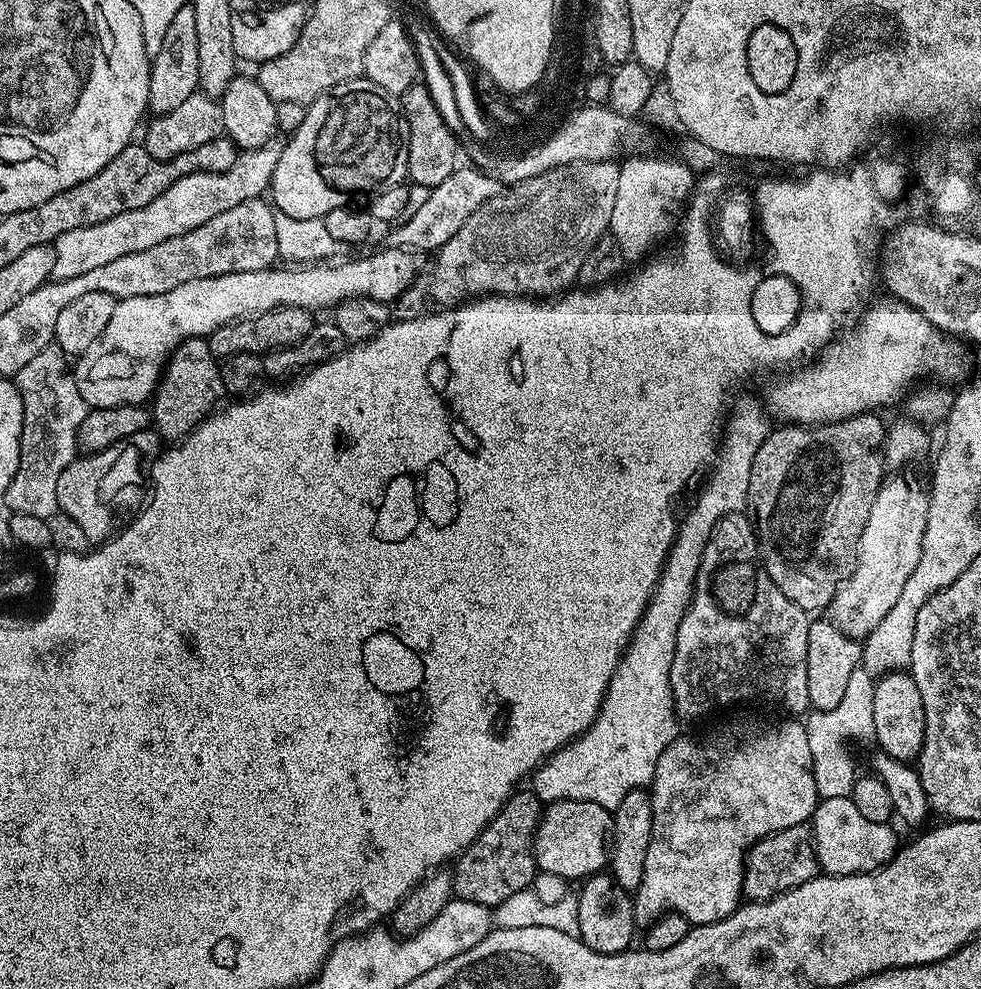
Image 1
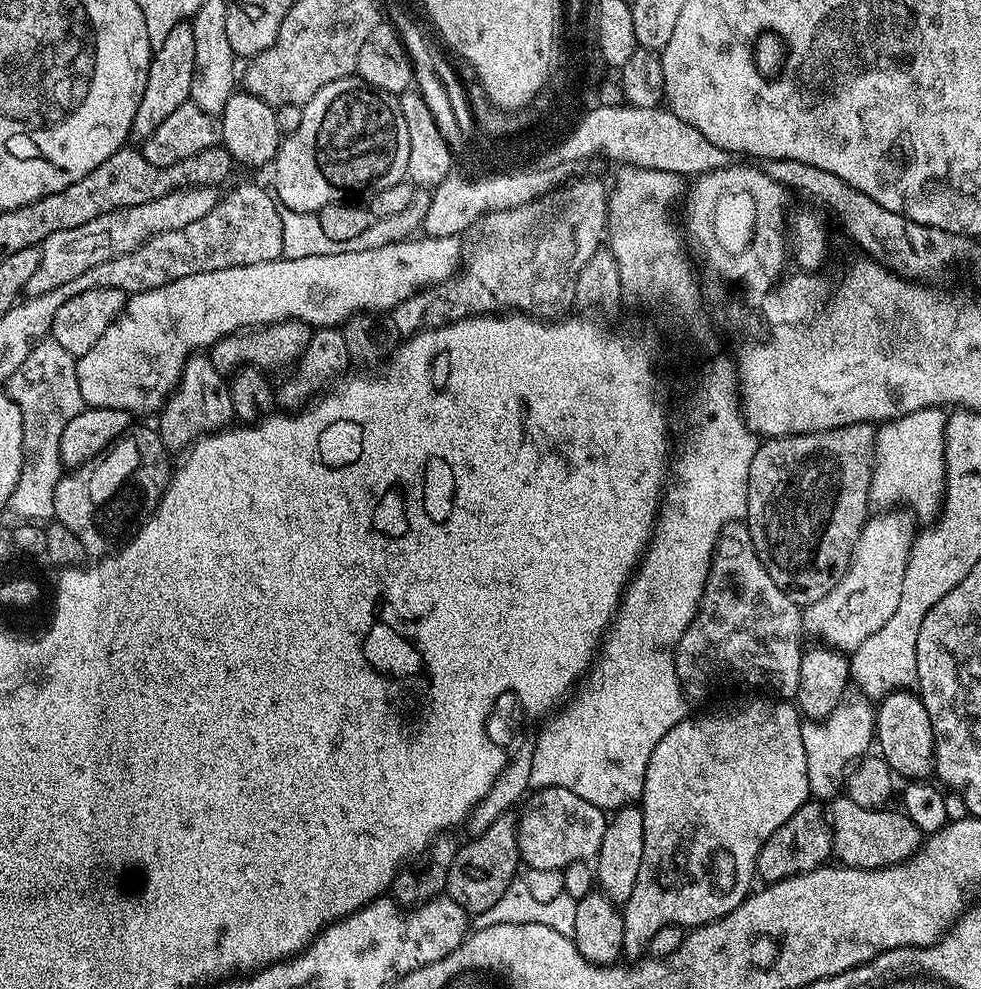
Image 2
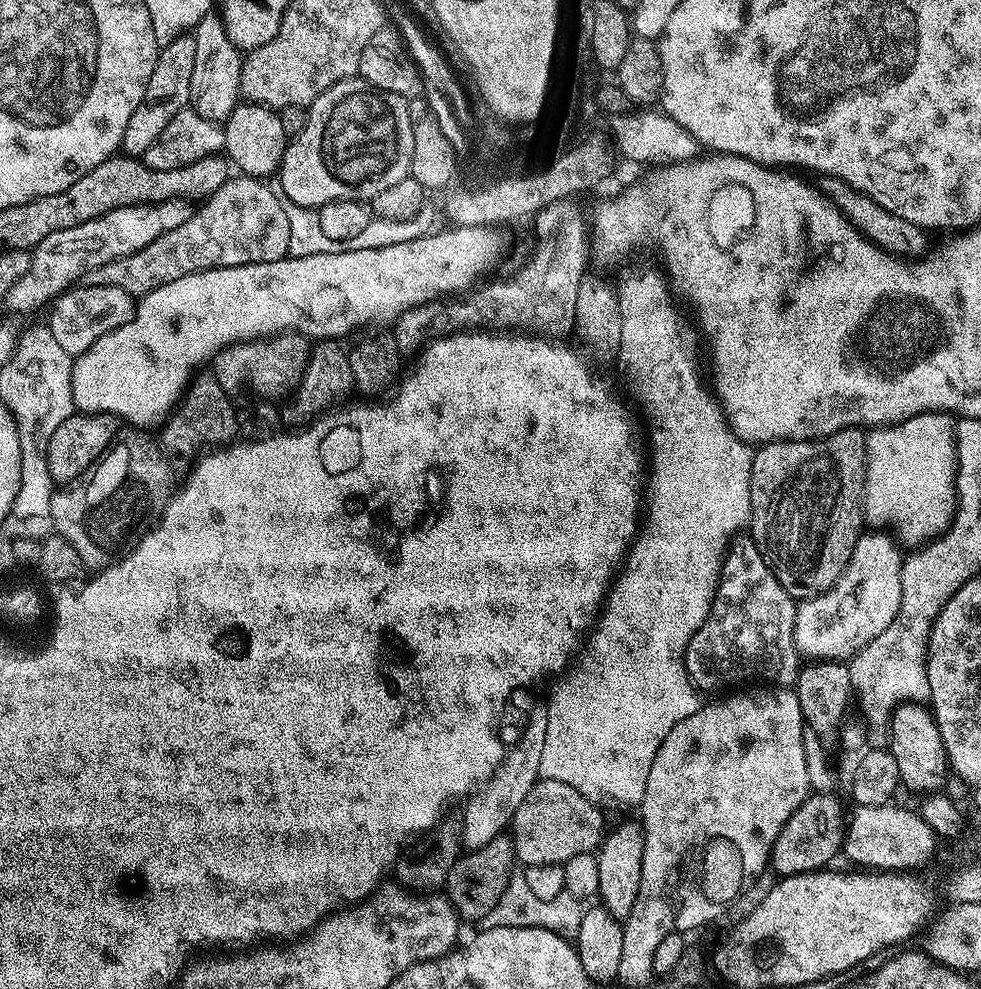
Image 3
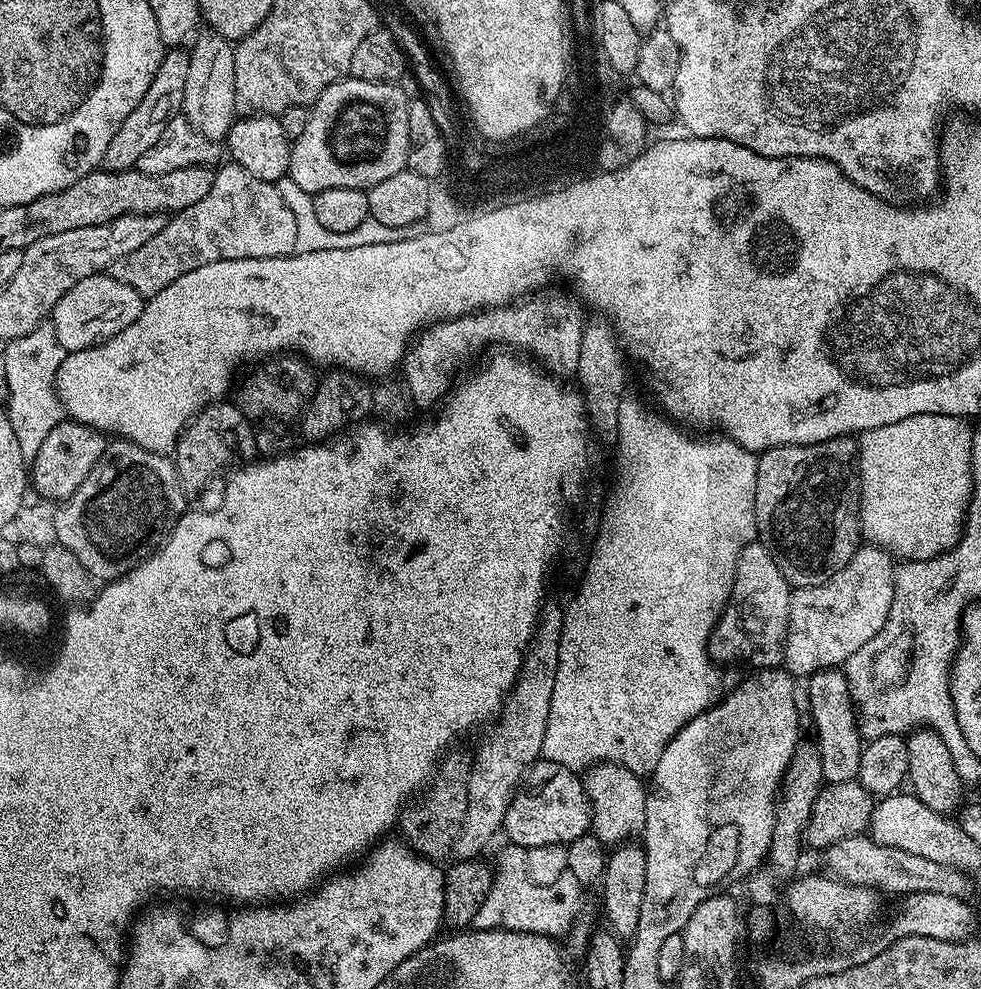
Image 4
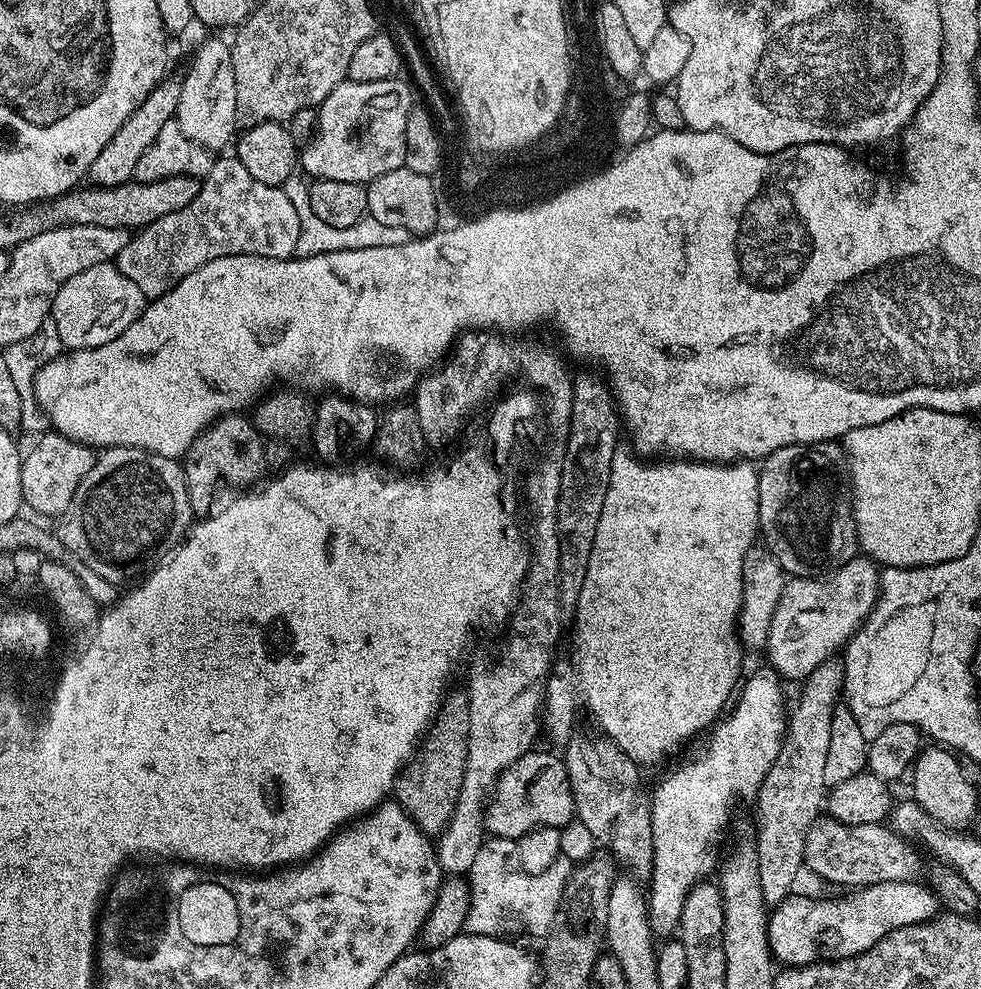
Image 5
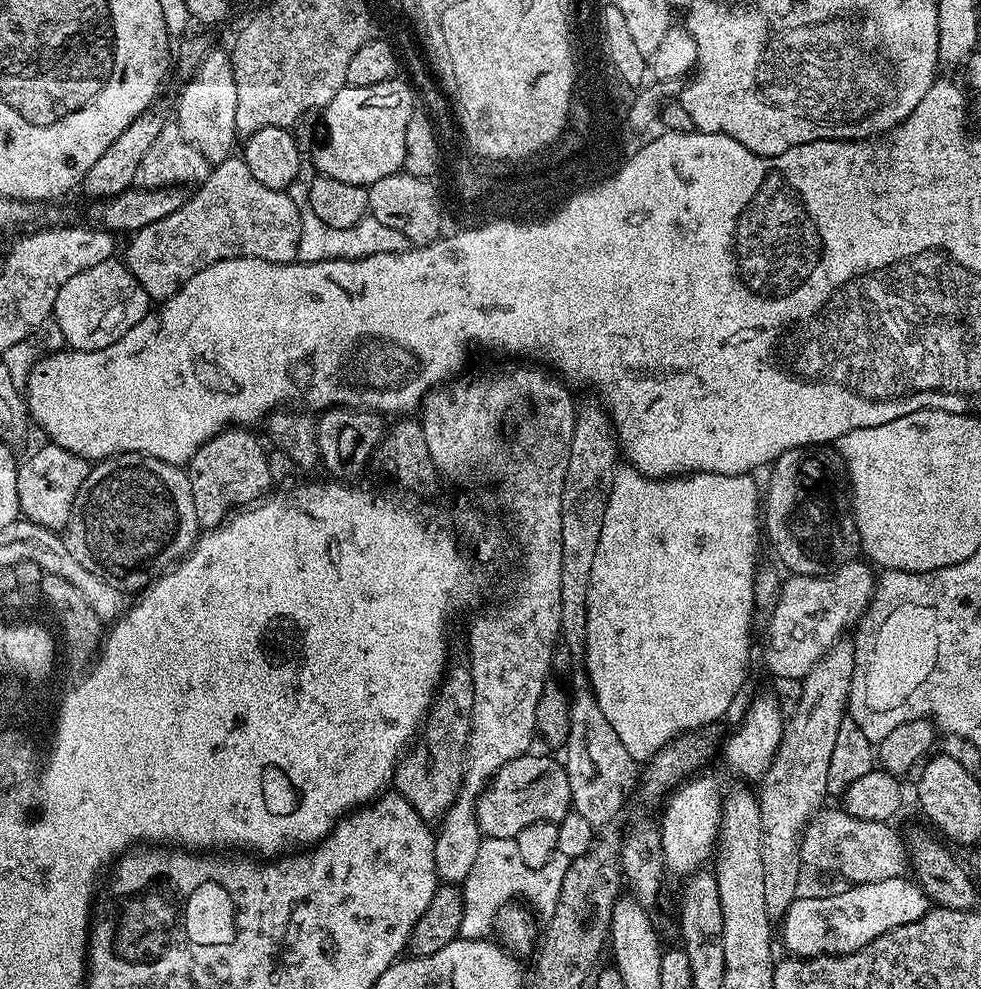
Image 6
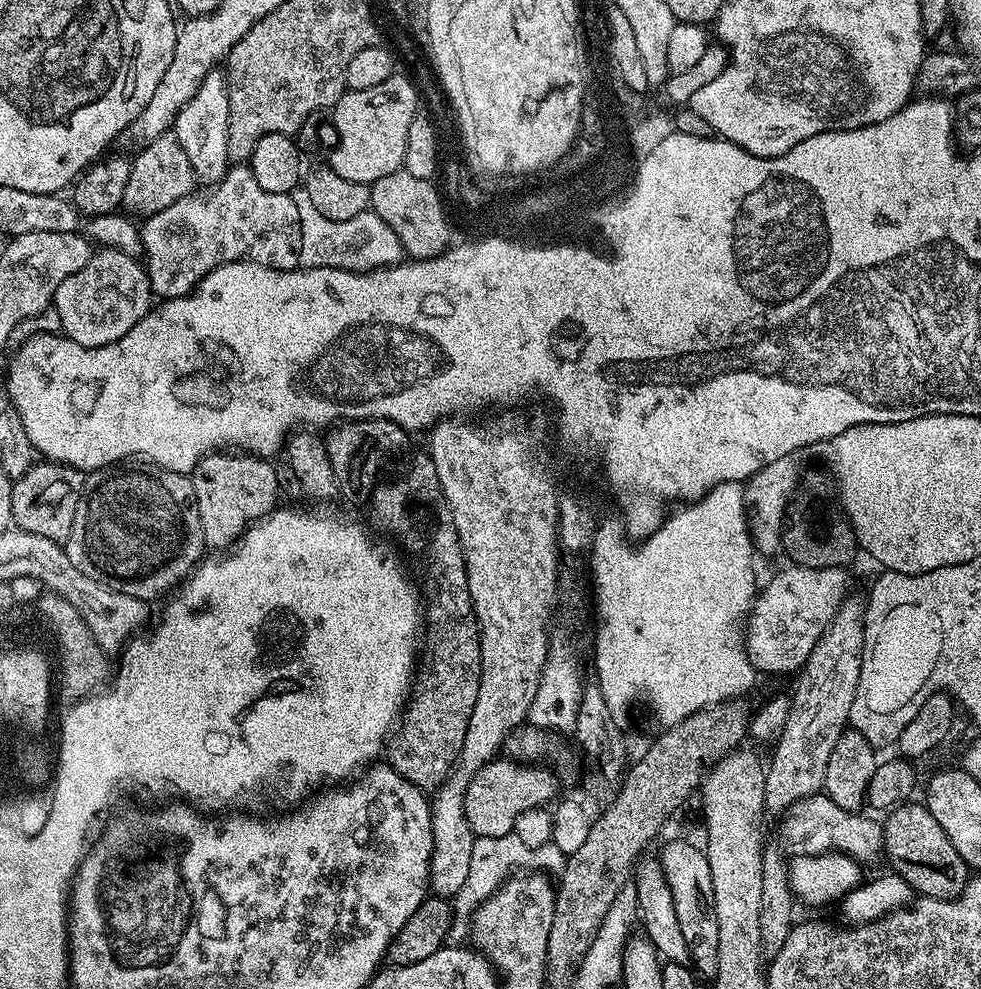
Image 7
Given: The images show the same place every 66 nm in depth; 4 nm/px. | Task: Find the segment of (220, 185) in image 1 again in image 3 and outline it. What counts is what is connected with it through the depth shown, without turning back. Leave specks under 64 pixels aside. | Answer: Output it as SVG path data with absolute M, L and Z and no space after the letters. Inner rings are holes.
M186 200L122 206L90 222L82 222L82 226L70 226L70 230L58 230L42 238L42 242L31 249L32 264L26 274L22 274L22 278L18 278L14 286L10 286L6 307L20 316L27 312L36 312L39 308L47 309L56 297L68 291L81 278L87 277L95 268L117 260L119 256L129 256L150 246L150 242L154 242L154 238L162 238L166 230L175 230L177 226L182 226L188 215L190 204Z

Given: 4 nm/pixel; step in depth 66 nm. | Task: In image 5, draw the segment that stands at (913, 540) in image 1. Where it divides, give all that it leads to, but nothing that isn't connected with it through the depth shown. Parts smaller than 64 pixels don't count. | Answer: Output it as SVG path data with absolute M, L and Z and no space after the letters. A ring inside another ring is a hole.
M857 554L827 578L789 579L774 610L774 622L770 624L767 663L785 681L807 680L820 664L833 659L836 651L847 645L872 613L872 607L880 597L880 573L876 561Z

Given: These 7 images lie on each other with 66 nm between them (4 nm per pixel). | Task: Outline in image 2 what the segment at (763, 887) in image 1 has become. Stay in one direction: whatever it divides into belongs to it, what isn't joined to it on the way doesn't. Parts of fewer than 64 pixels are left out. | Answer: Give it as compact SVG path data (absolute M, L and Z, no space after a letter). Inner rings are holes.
M809 800L764 843L757 859L756 876L760 880L764 879L765 885L776 884L791 876L801 876L803 872L812 872L825 865L829 861L828 856L830 858L832 855L829 815L819 801Z

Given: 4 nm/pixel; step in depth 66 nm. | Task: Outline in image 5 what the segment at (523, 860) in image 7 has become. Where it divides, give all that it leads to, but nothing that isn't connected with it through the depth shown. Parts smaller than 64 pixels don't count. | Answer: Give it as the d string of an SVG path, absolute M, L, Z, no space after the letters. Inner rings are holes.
M501 836L495 838L485 839L482 850L478 850L478 855L474 858L474 863L471 866L471 870L468 873L468 881L471 886L471 902L470 902L470 911L467 915L467 920L464 923L465 931L469 935L474 936L499 936L503 937L507 934L512 934L508 932L524 932L526 934L532 934L537 936L537 938L543 938L548 935L548 930L552 928L553 922L556 920L558 915L558 907L561 905L561 902L564 899L564 890L565 886L568 884L569 878L572 876L574 871L574 863L564 855L560 855L557 860L552 864L551 868L544 874L534 876L528 874L526 869L523 867L520 858L519 858L519 846L515 840L507 840Z

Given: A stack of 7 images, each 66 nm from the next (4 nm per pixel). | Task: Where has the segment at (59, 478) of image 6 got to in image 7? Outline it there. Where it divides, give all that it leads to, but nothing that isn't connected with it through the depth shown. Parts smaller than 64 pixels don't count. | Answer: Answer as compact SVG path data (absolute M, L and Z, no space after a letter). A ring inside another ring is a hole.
M55 462L33 463L26 474L15 477L12 485L12 524L30 534L42 534L42 538L67 541L85 483L85 473L78 468Z

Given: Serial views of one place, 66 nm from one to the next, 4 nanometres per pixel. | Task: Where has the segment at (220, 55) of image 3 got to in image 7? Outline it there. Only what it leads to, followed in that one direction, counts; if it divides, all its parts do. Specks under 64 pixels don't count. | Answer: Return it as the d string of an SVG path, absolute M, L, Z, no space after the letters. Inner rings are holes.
M214 70L206 74L202 86L198 86L198 94L194 94L194 98L190 98L186 106L182 106L174 125L178 142L182 150L186 150L186 158L190 158L192 169L201 185L214 185L228 173L230 161L226 150L226 138L229 118L228 81L223 71Z

